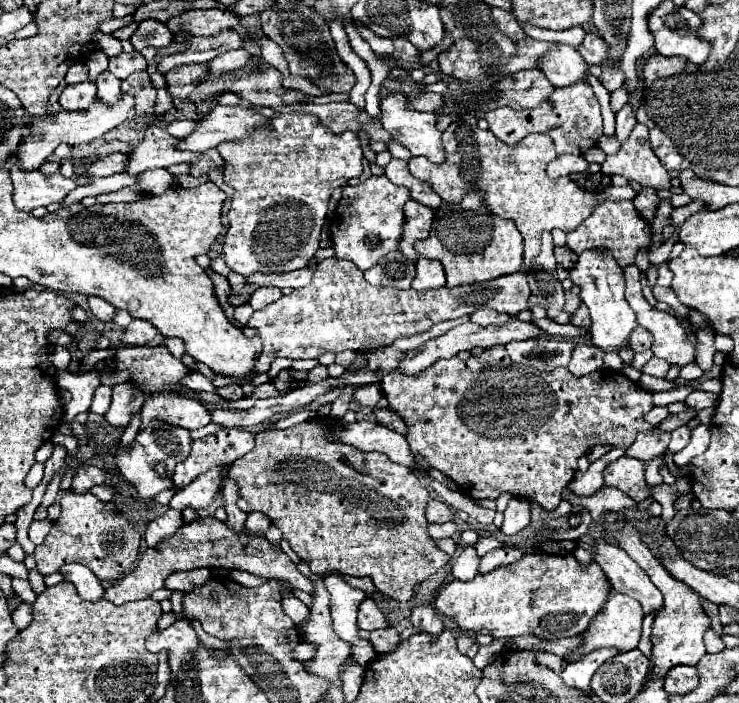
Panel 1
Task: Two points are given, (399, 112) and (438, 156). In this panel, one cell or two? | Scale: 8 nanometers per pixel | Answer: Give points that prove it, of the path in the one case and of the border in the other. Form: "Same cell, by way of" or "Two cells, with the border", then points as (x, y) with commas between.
Same cell, by way of (426, 128)

